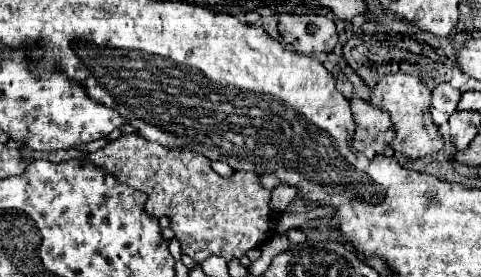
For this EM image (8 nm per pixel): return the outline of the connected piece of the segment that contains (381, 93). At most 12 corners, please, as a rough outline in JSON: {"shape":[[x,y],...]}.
{"shape":[[386,75],[370,103],[388,111],[392,149],[408,159],[444,147],[430,119],[430,89],[414,75]]}

